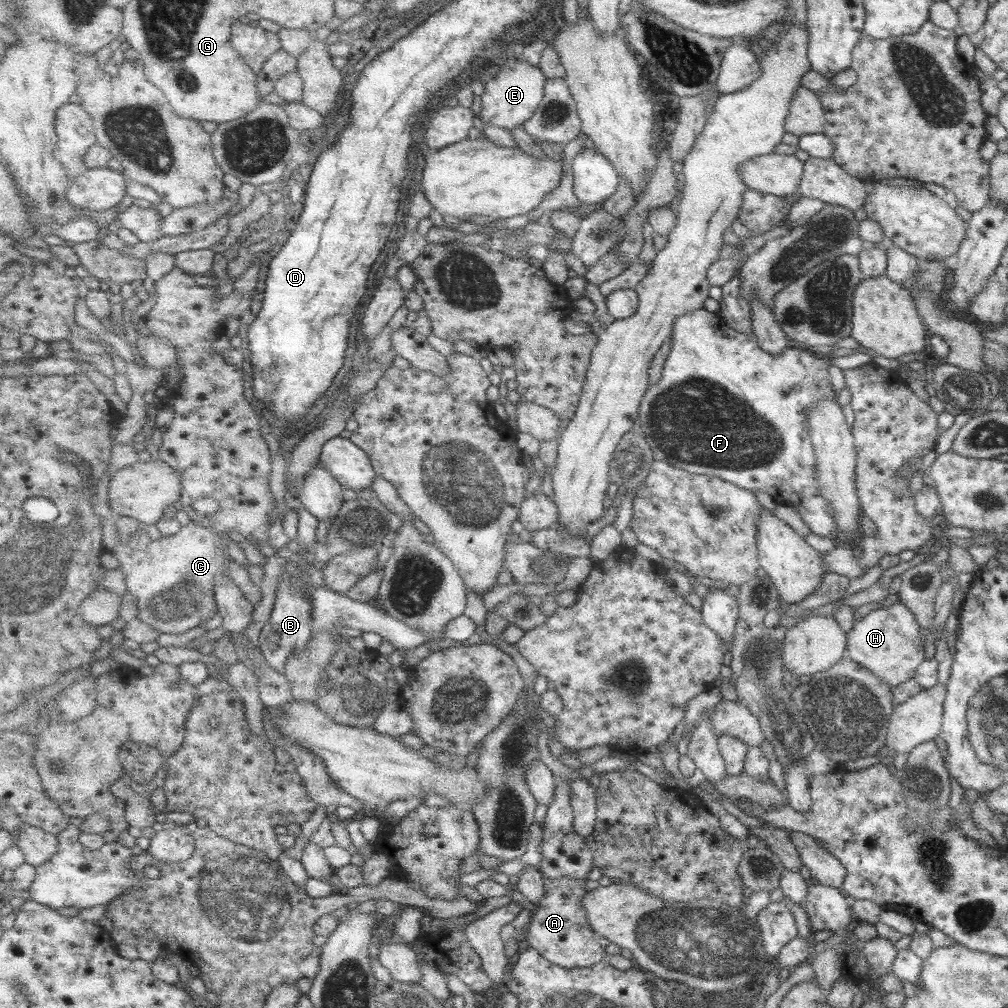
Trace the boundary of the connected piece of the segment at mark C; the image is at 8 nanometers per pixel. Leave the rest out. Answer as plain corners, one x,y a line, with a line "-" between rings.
189,523
186,526
182,527
181,532
179,534
171,535
171,536
162,536
160,539
155,539
151,541
151,544
145,550
137,550
131,547
129,544
119,545
115,554
113,556
116,557
118,562
120,563
119,568
126,574
127,582
128,582
128,592
135,595
137,599
140,599
138,603
139,612
138,618
147,624
152,624
155,628
159,628
160,632
165,634
181,634
183,632
187,632
192,628
197,628
199,626
199,622
201,620
208,620
209,618
213,618
213,614
218,612
218,604
216,600
216,590
217,586
221,586
223,582
227,582
227,580
231,580
231,578
226,576
227,567
225,565
229,563
230,559
225,560
226,547
225,542
223,542
223,537
217,535
213,530
209,530
201,525
197,525
196,523

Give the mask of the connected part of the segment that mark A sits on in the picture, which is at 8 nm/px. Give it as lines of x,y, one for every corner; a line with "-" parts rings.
564,876
559,880
548,880
544,898
532,911
531,921
525,931
525,945
534,947
544,958
562,968
588,968
605,961
608,956
605,948
597,942
598,935
589,925
583,906
583,897
589,892
585,886
586,878
575,880

